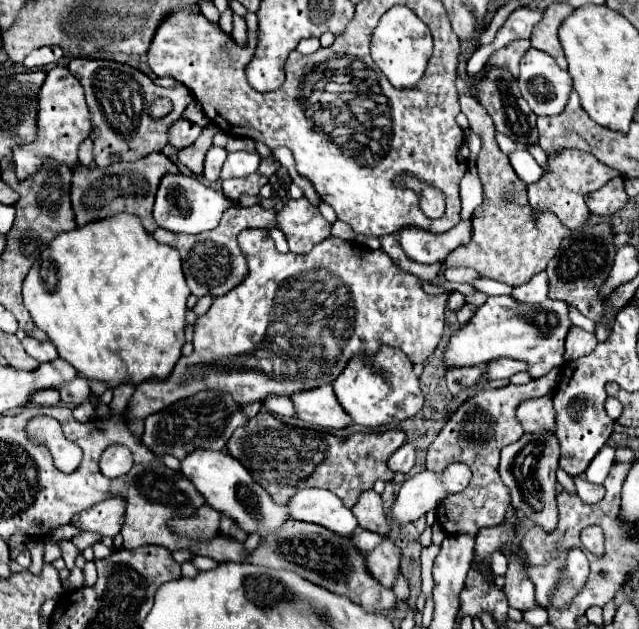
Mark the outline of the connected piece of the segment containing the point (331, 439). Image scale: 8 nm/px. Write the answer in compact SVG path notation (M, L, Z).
M260 412L234 432L228 440L228 452L242 462L280 506L286 506L300 488L324 488L334 492L346 508L352 508L362 492L372 490L376 480L392 480L394 472L386 462L402 444L404 432L400 430L356 432L348 438L338 438L326 432L294 428L276 420L270 412Z

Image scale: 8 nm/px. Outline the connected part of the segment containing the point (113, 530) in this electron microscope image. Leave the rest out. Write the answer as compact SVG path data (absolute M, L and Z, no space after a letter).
M110 496L108 500L76 514L72 518L72 524L84 532L98 532L102 536L114 538L122 528L124 512L126 512L126 500L122 496Z

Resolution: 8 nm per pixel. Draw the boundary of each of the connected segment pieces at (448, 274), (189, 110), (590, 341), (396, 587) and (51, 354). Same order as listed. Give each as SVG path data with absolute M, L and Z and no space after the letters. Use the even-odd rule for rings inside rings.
M444 268L442 276L450 282L466 282L466 284L470 284L474 278L478 278L478 274L470 268Z
M193 100L187 106L182 114L182 117L186 120L190 120L192 124L198 124L198 126L202 126L202 128L210 124L210 120L208 120L208 118L202 114L202 107L196 100Z
M574 326L568 336L566 336L566 360L578 360L580 356L586 356L590 354L594 348L596 348L598 340L594 334Z
M399 572L398 578L392 587L396 598L403 602L408 600L410 594L410 589L408 587L409 585L404 578L405 577L403 576L403 574Z
M26 338L26 340L22 340L22 346L38 362L52 362L58 358L58 352L56 352L52 342L40 342L34 338Z

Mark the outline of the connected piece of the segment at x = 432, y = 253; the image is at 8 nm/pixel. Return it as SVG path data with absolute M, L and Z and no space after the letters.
M462 220L456 228L444 234L432 234L420 228L402 228L398 232L404 252L412 260L422 264L436 264L436 262L442 264L452 250L468 244L470 236L472 236L470 220Z

